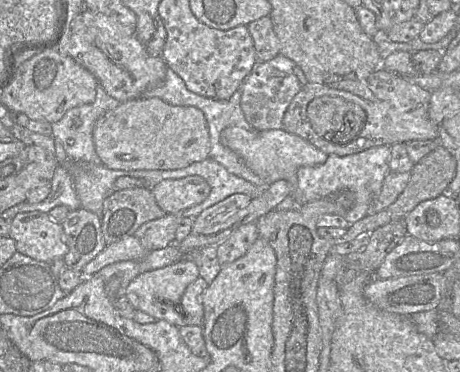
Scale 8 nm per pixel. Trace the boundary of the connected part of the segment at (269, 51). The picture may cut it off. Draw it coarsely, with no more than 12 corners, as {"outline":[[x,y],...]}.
{"outline":[[270,16],[247,28],[258,62],[280,53],[280,44]]}

